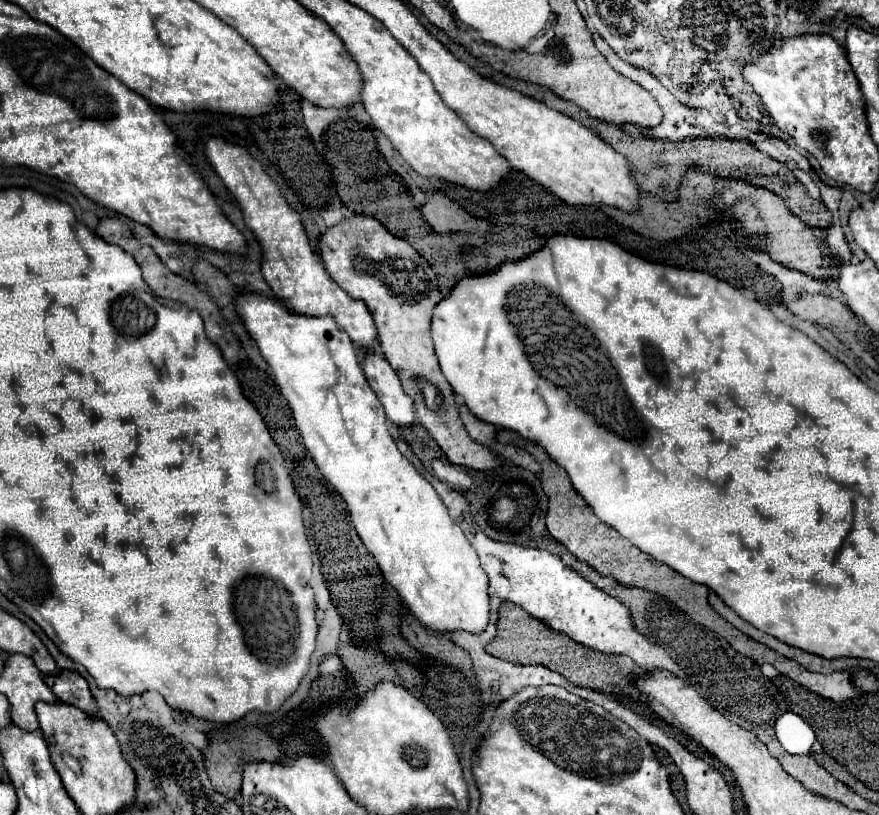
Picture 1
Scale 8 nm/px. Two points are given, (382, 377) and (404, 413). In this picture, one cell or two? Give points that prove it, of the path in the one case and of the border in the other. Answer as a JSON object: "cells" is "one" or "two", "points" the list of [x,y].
{"cells":"one","points":[[402,406]]}

